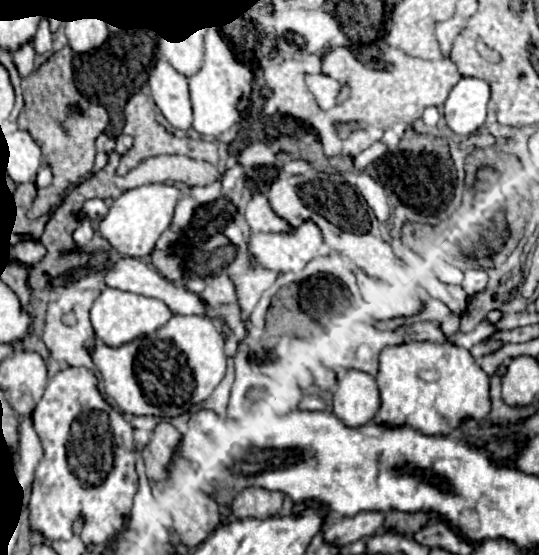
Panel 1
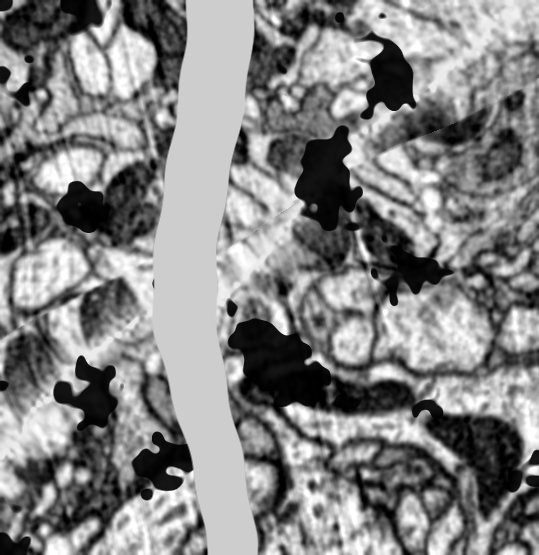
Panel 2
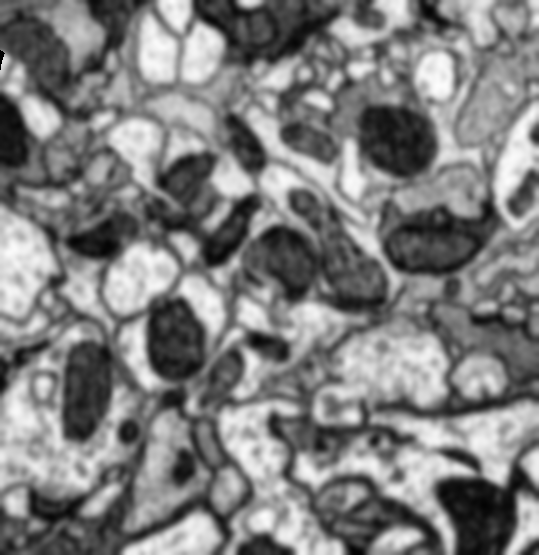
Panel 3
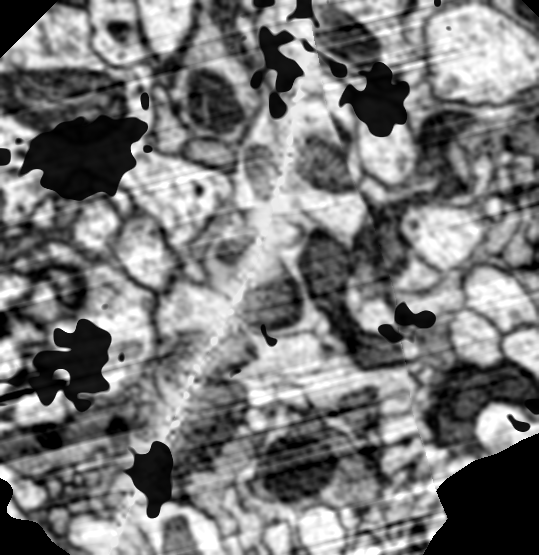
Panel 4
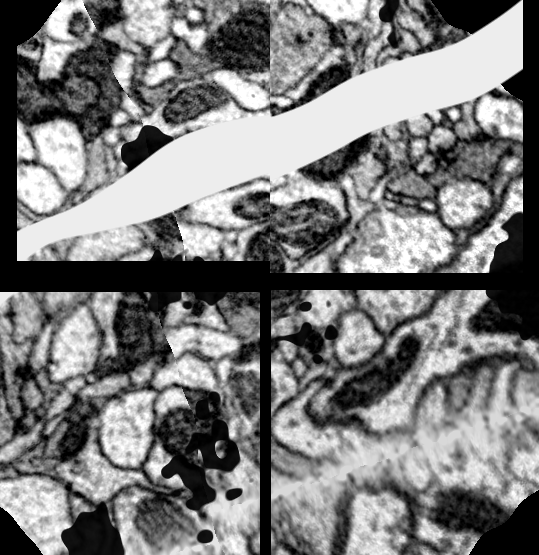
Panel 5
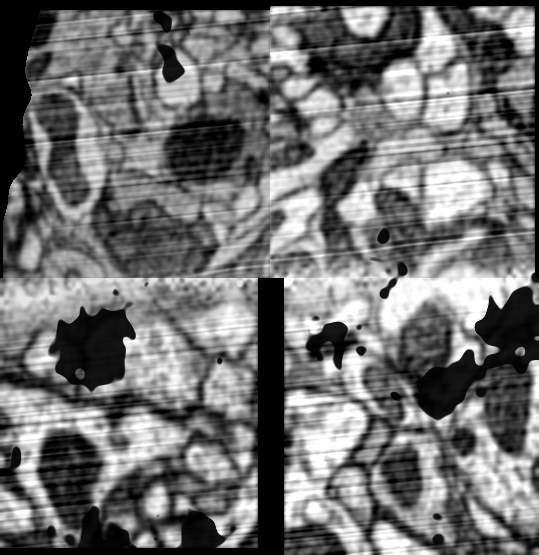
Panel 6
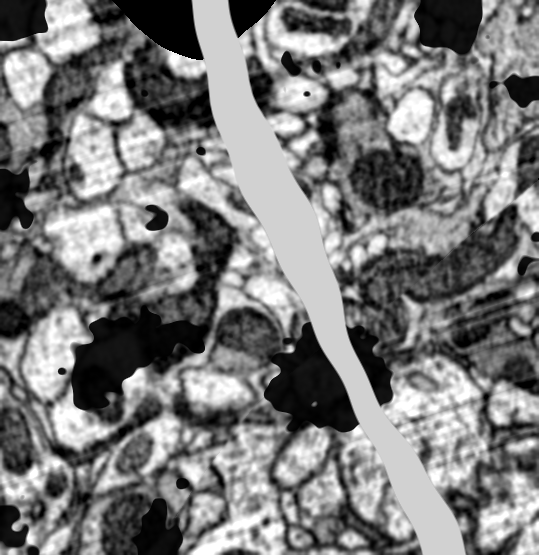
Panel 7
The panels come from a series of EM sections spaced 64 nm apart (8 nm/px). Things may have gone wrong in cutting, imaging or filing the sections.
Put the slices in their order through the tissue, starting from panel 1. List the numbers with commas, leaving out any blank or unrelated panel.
1, 2, 5, 3, 6, 4, 7

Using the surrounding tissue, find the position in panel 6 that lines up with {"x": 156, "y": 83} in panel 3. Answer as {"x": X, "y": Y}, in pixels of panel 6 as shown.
{"x": 444, "y": 121}

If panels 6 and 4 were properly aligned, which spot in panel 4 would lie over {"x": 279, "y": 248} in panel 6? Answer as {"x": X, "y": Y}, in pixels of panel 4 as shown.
{"x": 289, "y": 339}

